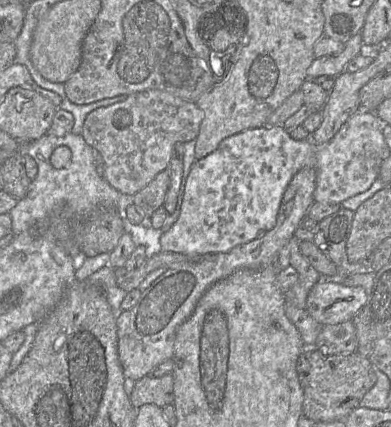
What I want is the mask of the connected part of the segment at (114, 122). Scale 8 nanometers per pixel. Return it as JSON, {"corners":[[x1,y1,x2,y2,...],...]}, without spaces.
{"corners":[[148,89,129,95,123,101,91,111,83,123,81,136,100,156,101,176,119,192,134,195,146,187,158,173,169,168,176,143,186,143,197,138,202,120,203,111,196,103,163,90]]}

